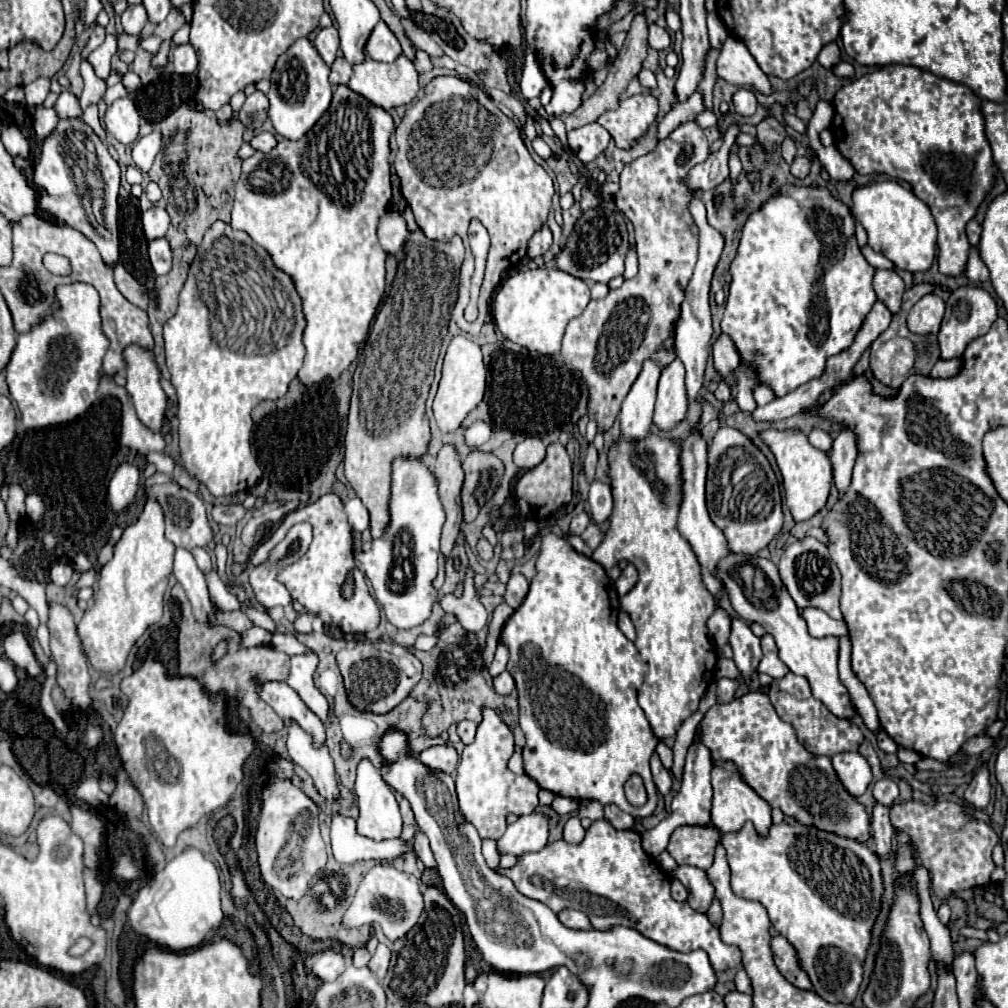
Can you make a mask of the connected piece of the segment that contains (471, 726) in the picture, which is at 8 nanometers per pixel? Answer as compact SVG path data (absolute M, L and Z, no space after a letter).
M459 721L457 723L457 735L461 737L461 741L465 743L465 745L469 745L471 741L473 741L473 737L475 737L475 729L477 729L477 725L473 723L473 721Z

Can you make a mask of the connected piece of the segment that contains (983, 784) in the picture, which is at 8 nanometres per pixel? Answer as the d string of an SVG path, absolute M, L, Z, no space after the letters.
M981 767L977 771L977 775L973 777L973 781L969 783L969 787L965 789L963 799L971 805L973 811L981 811L989 805L989 797L991 797L991 785L989 785L989 773L985 767Z

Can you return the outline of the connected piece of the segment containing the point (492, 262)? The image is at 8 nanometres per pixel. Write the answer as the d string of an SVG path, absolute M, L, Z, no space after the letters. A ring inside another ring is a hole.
M453 75L435 77L425 85L425 95L407 109L395 129L395 139L399 151L393 165L401 179L401 193L413 209L421 231L429 239L443 242L450 241L453 233L459 233L465 243L467 253L459 273L459 299L451 319L461 331L477 335L485 319L489 319L489 301L501 283L501 275L527 255L531 235L547 223L553 181L531 159L521 127L503 115L485 91ZM471 217L477 217L491 237L479 317L473 323L463 317L463 303L469 299L473 275L473 253L467 239Z

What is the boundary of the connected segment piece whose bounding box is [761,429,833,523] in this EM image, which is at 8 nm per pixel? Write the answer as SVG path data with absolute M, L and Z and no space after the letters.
M763 431L761 433L763 441L769 445L769 449L773 451L777 465L781 469L783 475L783 487L785 487L785 503L793 515L793 519L799 521L807 521L811 519L815 513L819 513L829 497L829 487L831 487L833 474L832 466L829 465L829 457L815 449L807 437L803 433L797 431Z

